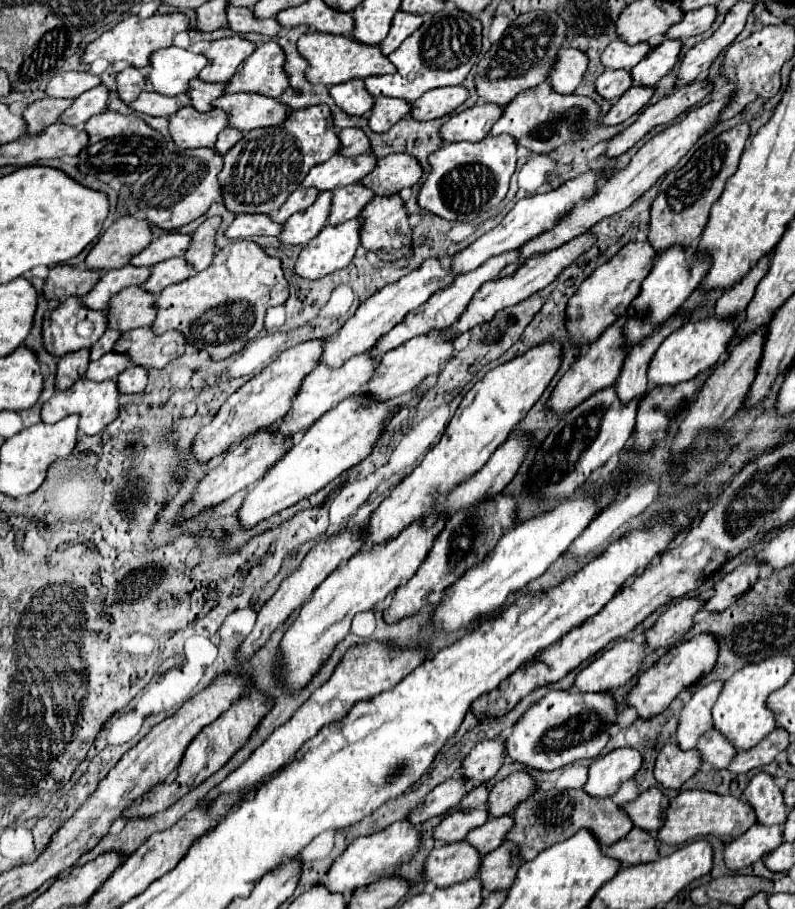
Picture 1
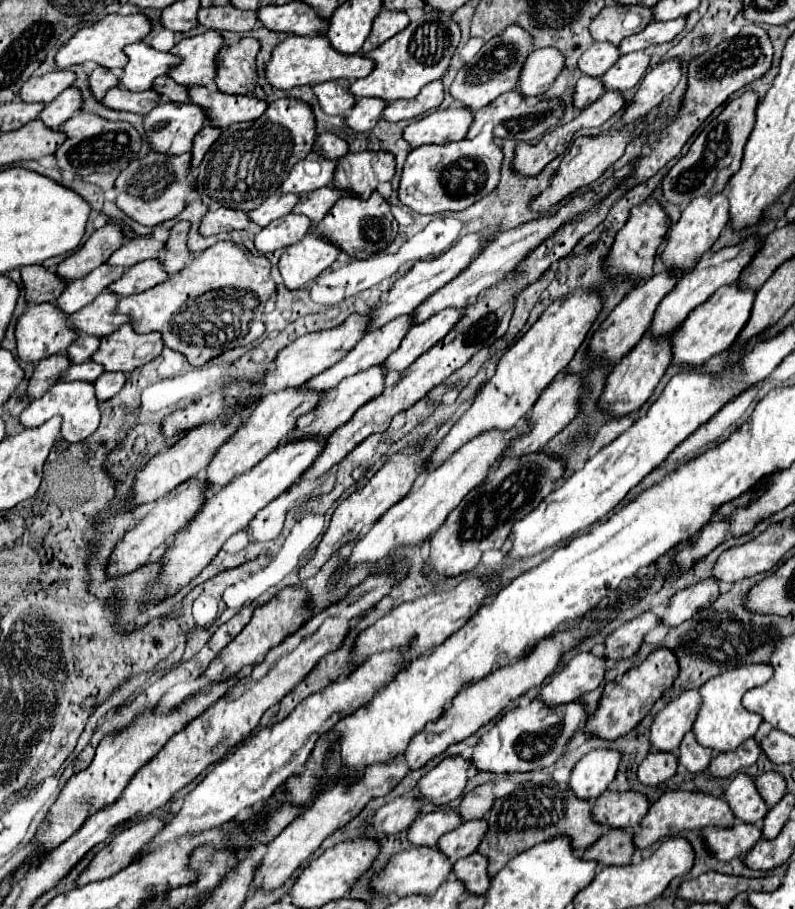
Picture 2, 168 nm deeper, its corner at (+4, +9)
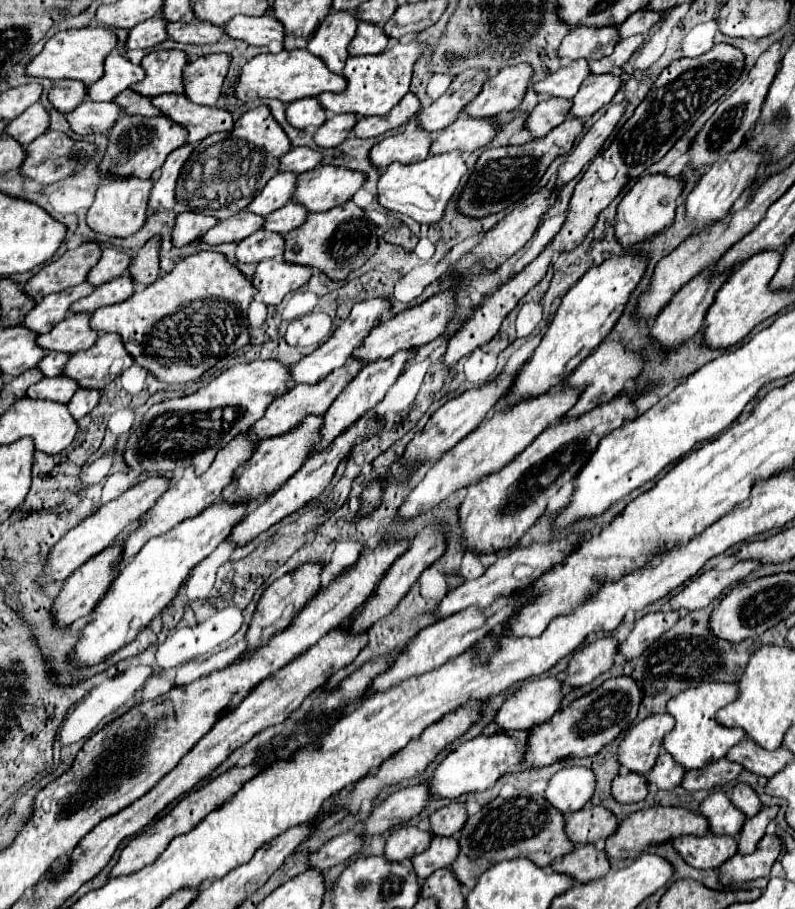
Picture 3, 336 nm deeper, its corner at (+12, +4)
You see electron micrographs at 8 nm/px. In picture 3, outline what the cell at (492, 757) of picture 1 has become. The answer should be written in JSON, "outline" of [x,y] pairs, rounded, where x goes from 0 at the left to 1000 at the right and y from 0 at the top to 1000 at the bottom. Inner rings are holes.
{"outline":[[[527,861],[519,866],[502,868],[499,872],[487,877],[459,901],[457,916],[459,919],[477,919],[492,910],[502,910],[504,905],[512,905],[519,899],[525,899],[542,881],[542,875],[537,868],[540,868],[537,861]]]}

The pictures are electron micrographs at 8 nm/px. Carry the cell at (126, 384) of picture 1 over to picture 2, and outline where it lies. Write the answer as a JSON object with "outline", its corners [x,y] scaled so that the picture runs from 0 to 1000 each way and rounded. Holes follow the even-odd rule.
{"outline":[[[130,409],[122,418],[119,418],[119,436],[122,442],[132,442],[140,436],[145,436],[157,422],[157,411],[147,411],[147,409]]]}

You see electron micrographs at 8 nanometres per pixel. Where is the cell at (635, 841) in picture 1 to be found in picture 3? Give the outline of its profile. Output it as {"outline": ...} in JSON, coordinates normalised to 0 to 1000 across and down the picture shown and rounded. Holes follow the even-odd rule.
{"outline":[[[723,930],[716,941],[696,947],[696,956],[718,963],[728,971],[741,971],[761,965],[769,956],[769,947],[764,938],[748,934],[748,930]]]}

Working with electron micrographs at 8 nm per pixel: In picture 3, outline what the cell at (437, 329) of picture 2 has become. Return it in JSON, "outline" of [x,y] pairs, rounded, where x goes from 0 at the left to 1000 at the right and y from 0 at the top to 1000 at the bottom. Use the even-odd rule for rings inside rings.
{"outline":[[[499,386],[499,391],[494,391],[494,393],[489,393],[489,395],[477,395],[474,399],[459,404],[459,406],[429,430],[429,435],[419,441],[419,446],[411,450],[411,454],[409,454],[409,465],[406,465],[406,472],[404,472],[406,483],[404,483],[404,490],[396,492],[396,496],[409,494],[409,492],[411,492],[429,474],[434,474],[444,463],[449,463],[454,457],[459,457],[462,452],[467,452],[467,450],[484,437],[484,432],[497,424],[497,419],[502,417],[502,413],[504,413],[509,399],[512,399],[514,395],[519,395],[522,388],[525,388],[525,386]]]}

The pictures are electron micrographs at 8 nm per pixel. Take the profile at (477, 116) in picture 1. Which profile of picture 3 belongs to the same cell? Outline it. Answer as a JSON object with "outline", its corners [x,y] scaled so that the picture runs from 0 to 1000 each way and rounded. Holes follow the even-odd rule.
{"outline":[[[527,140],[517,146],[514,144],[499,146],[499,149],[484,151],[467,164],[467,177],[477,186],[489,184],[494,177],[522,179],[522,177],[537,175],[542,155],[545,155],[545,149],[540,144],[530,144]]]}

